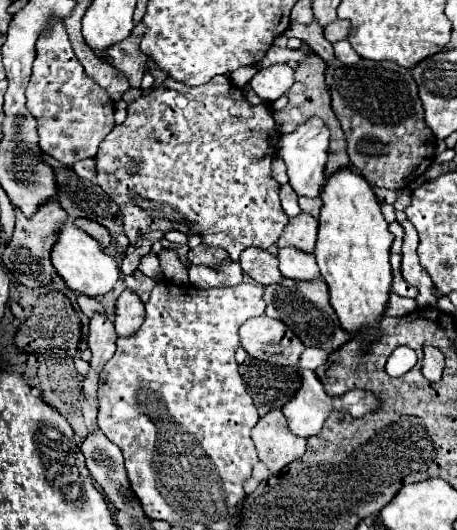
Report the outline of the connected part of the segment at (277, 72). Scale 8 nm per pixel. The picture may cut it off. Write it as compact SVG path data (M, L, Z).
M275 64L269 68L261 68L251 78L251 88L267 104L281 98L291 86L293 86L293 68L289 64Z

